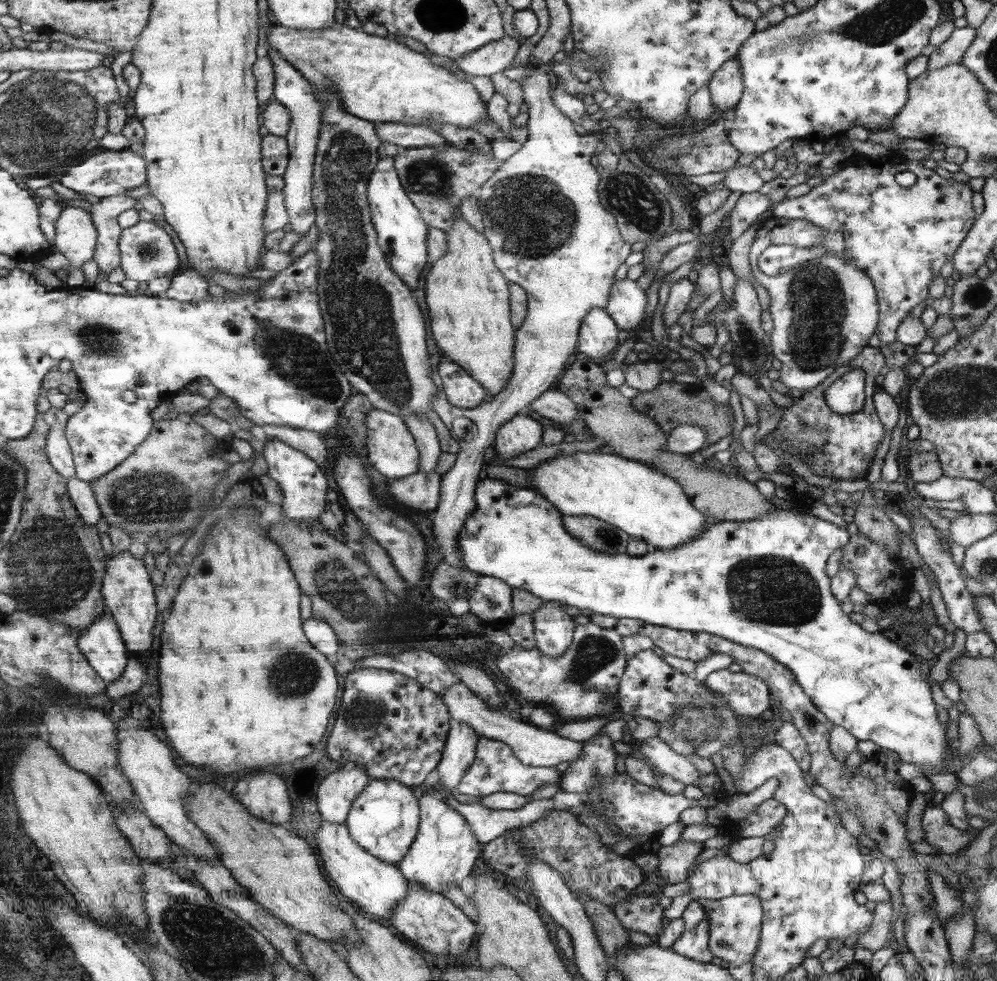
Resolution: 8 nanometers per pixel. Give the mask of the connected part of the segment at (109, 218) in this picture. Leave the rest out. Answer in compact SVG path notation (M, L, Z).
M116 195L102 198L98 204L88 204L92 223L98 230L98 246L93 260L100 272L107 275L121 264L119 238L123 229L117 217L122 212L131 210L139 200L130 196Z

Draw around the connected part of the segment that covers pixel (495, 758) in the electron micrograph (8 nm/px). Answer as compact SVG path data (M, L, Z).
M479 736L476 745L475 759L465 772L465 778L458 784L456 790L466 794L468 798L483 797L493 792L511 792L529 796L538 790L542 784L558 784L561 786L562 774L551 766L528 766L516 758L513 750L501 740Z

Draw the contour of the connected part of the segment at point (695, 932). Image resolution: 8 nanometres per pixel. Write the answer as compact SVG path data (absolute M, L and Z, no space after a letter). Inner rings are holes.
M707 915L692 929L686 930L670 948L682 956L704 963L712 962L713 951L709 948L709 922Z

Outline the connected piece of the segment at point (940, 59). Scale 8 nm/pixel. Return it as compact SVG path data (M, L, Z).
M969 26L955 28L951 36L940 46L935 47L935 52L928 57L928 70L942 69L944 66L962 61L969 44L976 36L976 29Z

